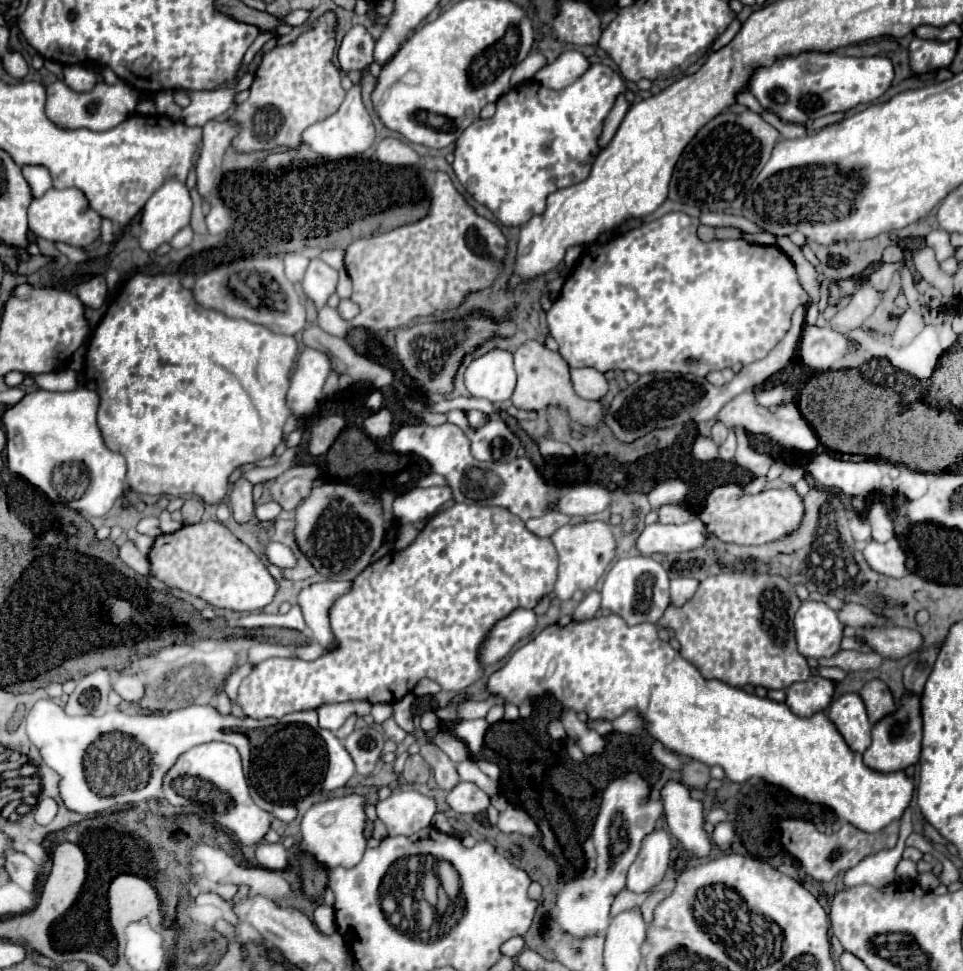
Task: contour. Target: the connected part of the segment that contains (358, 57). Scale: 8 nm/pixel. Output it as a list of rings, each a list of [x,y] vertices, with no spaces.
[[[356,24],[348,30],[348,34],[342,38],[342,44],[338,48],[338,60],[342,66],[342,72],[350,70],[362,70],[366,64],[372,62],[374,54],[374,38],[370,32],[362,26]]]

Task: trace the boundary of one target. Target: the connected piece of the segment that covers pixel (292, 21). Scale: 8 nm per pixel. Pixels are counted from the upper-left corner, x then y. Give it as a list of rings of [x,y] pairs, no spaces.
[[[295,10],[283,17],[283,22],[293,27],[302,25],[310,17],[310,12],[305,10]]]

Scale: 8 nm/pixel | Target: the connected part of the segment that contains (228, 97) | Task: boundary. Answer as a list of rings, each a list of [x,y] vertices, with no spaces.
[[[247,72],[234,84],[222,85],[210,92],[182,90],[184,94],[190,96],[190,106],[182,110],[182,122],[188,126],[204,126],[208,120],[224,114],[234,104],[235,95],[248,89],[253,79],[254,75]]]

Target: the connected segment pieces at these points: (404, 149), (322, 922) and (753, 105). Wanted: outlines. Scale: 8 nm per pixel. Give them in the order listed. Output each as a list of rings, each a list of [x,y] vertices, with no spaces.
[[[384,138],[378,142],[376,158],[386,166],[414,166],[418,162],[418,154],[406,142],[396,138]]]
[[[320,904],[314,912],[314,922],[320,932],[324,934],[334,934],[336,932],[336,922],[334,922],[334,910],[328,908],[326,904]]]
[[[745,90],[743,93],[740,93],[737,96],[736,102],[741,105],[745,105],[750,110],[761,114],[764,111],[764,108],[760,105],[758,100],[752,95],[752,93],[749,90]]]

